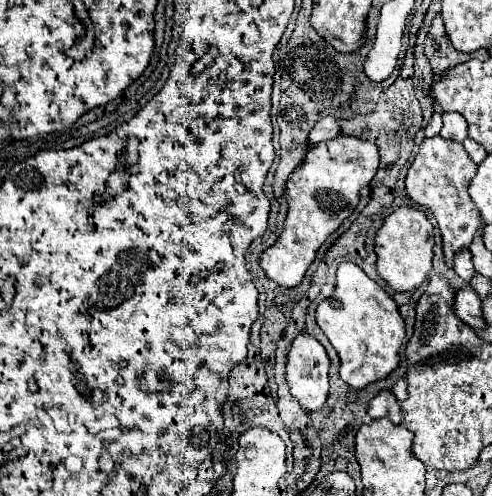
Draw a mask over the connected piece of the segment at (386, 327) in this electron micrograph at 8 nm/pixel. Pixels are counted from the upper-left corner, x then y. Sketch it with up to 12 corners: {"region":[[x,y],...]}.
{"region":[[355,263],[315,317],[363,389],[399,367],[403,317]]}

